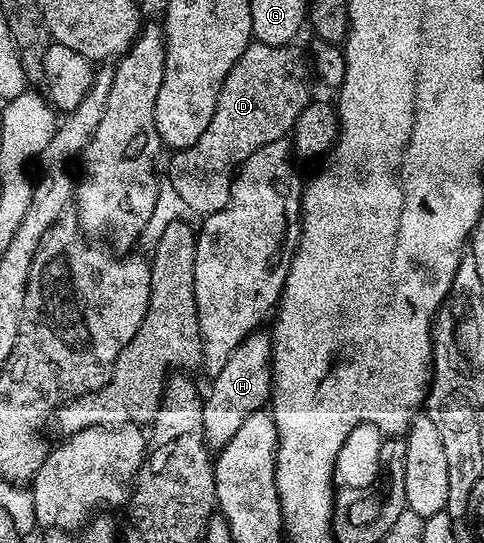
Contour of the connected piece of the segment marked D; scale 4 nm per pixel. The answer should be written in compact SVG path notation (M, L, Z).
M249 43L218 93L218 105L214 117L210 117L210 125L206 125L206 133L202 133L194 145L179 148L173 154L176 156L168 163L166 179L174 185L174 193L182 197L191 214L193 211L197 217L203 217L223 209L230 197L234 172L240 164L254 149L285 138L298 113L302 113L313 98L314 83L308 80L310 63L296 47Z

